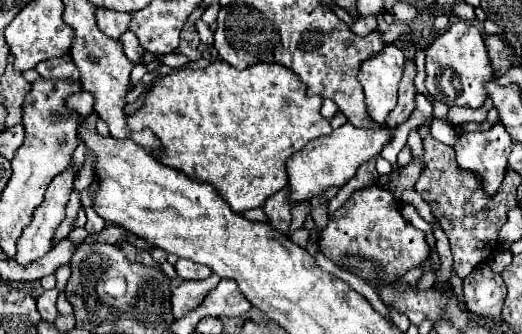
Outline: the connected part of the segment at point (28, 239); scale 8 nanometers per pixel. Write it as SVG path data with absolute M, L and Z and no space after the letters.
M70 163L70 167L68 167L64 173L56 175L56 179L52 179L52 183L48 185L46 195L44 195L44 203L34 211L30 225L28 225L28 227L24 227L24 231L22 231L20 239L18 239L18 253L16 253L16 261L18 261L20 265L24 265L24 267L26 267L28 263L34 263L36 259L44 257L44 255L52 249L54 233L56 233L58 225L64 221L64 217L66 217L66 215L64 215L64 211L66 211L66 205L68 205L70 193L72 193L72 189L74 189L74 181L76 181L76 177L78 177L78 171L76 171L76 167Z

